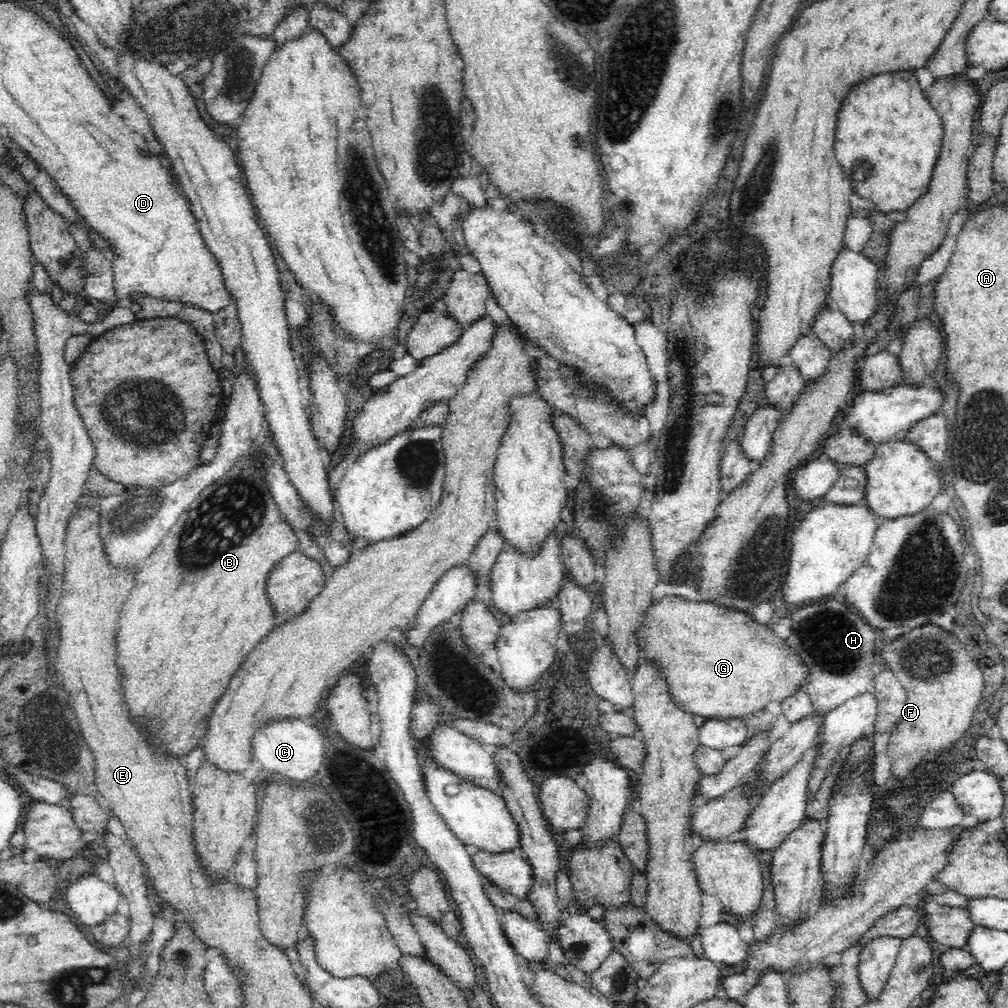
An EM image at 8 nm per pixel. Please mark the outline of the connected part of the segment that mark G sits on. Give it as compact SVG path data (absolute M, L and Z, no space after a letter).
M663 596L645 608L636 639L644 661L652 663L664 678L672 701L693 716L743 718L772 702L781 703L808 678L804 661L786 641L774 635L768 626L758 624L752 615L712 602L690 602L680 596Z

